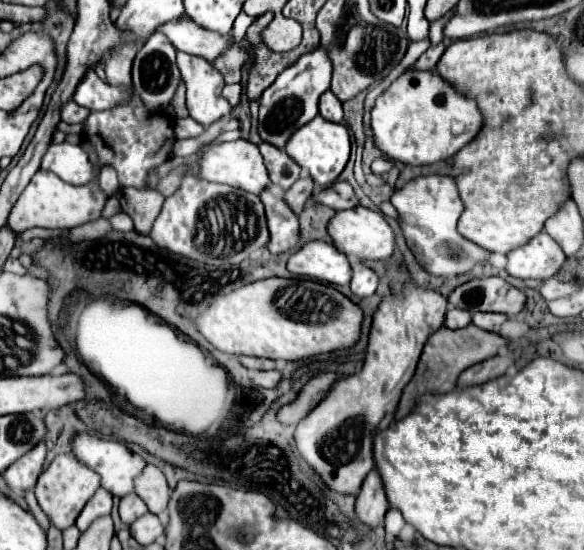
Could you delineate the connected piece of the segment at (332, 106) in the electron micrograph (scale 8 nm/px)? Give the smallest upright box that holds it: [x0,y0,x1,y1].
[319,93,343,123]

